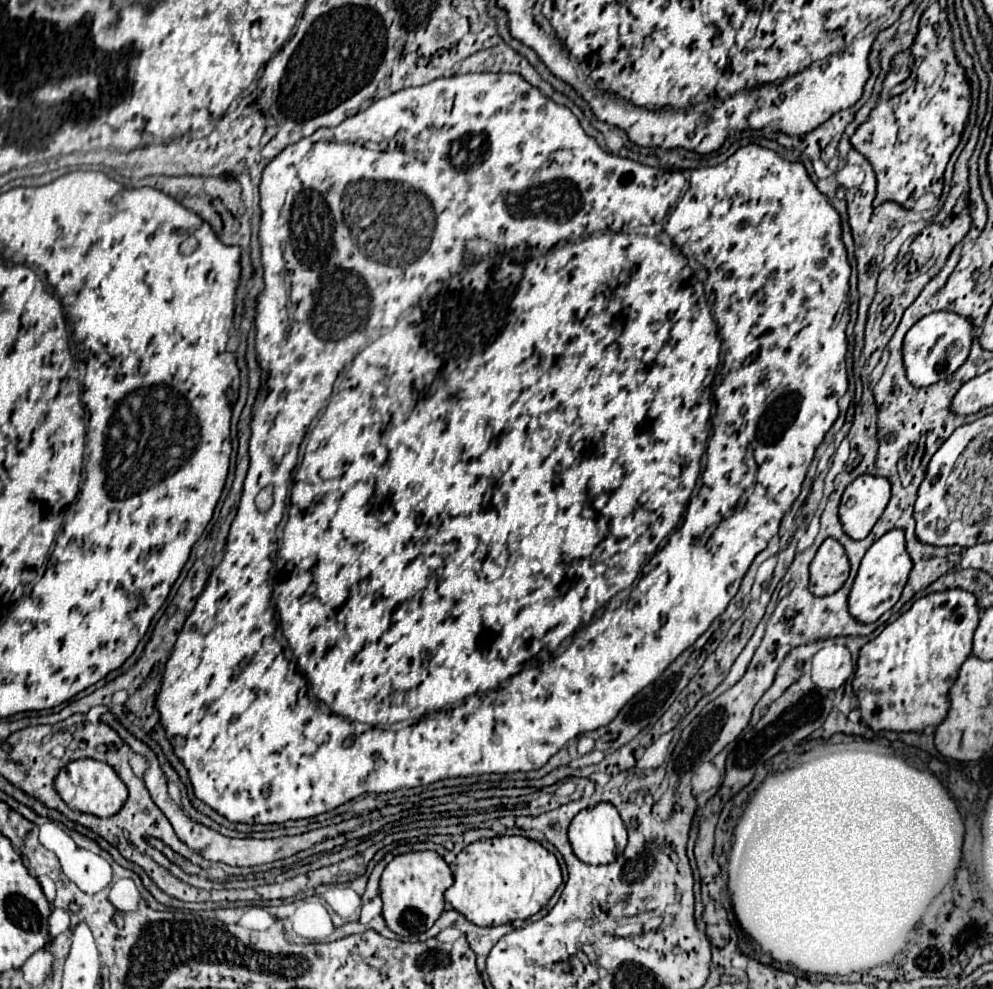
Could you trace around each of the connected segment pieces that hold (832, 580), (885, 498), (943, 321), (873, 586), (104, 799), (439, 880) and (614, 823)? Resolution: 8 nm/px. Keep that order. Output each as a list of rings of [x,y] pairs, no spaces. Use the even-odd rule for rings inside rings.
[[[827,538],[819,546],[811,562],[809,590],[815,596],[833,594],[843,586],[847,576],[849,576],[849,560],[845,548],[835,538]]]
[[[863,474],[853,480],[841,498],[839,520],[843,530],[853,540],[865,538],[879,516],[883,514],[891,496],[891,484],[883,476]]]
[[[933,312],[911,326],[903,340],[903,360],[907,378],[913,386],[931,386],[949,378],[965,360],[973,340],[973,326],[955,312]]]
[[[891,530],[887,534],[883,534],[863,556],[859,572],[855,576],[853,588],[849,592],[849,612],[851,616],[861,622],[861,624],[871,624],[875,620],[879,620],[887,610],[891,610],[895,606],[895,602],[899,600],[909,572],[913,568],[913,562],[905,550],[905,534],[903,530]]]
[[[79,758],[61,768],[55,778],[55,790],[69,808],[95,814],[101,818],[117,814],[119,806],[123,806],[123,802],[127,800],[127,786],[115,774],[115,770],[107,762],[99,762],[93,758]]]
[[[407,852],[395,856],[381,876],[383,918],[387,926],[399,936],[413,936],[427,932],[443,912],[443,892],[453,884],[453,874],[447,862],[437,852]]]
[[[601,802],[593,808],[587,808],[587,810],[581,810],[571,826],[569,826],[569,842],[573,846],[573,852],[575,856],[585,862],[585,864],[593,864],[593,866],[605,866],[605,864],[611,864],[615,862],[617,854],[621,854],[627,846],[627,830],[625,830],[625,824],[617,812],[617,808],[613,804],[607,804],[607,802]]]

